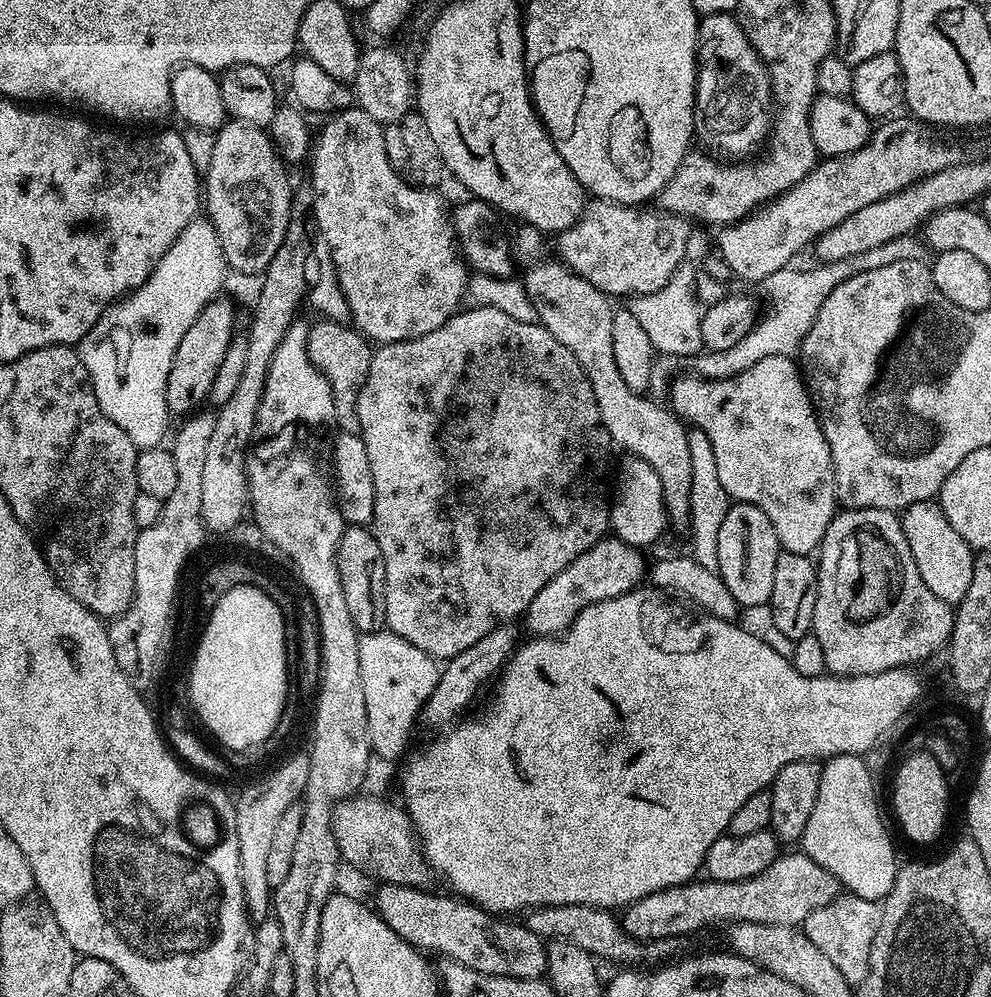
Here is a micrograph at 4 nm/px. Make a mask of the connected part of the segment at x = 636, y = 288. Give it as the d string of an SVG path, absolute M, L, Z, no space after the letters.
M589 199L578 222L555 237L555 255L560 263L565 264L574 274L586 278L590 286L594 286L609 298L631 298L662 290L662 286L670 282L674 270L678 270L678 266L685 263L687 256L684 255L687 254L688 243L692 240L693 225L683 216L672 216L659 210L644 211L648 210L641 210L630 204L616 204L613 200Z

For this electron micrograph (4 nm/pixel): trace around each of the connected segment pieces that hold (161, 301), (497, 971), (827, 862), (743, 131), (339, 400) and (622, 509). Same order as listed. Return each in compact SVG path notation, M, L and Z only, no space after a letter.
M206 218L191 220L186 230L182 230L182 234L178 234L178 238L162 254L148 281L123 300L109 304L98 322L94 322L92 329L80 341L78 351L92 379L98 406L110 422L126 430L130 442L134 442L138 450L159 448L165 443L164 431L170 421L166 406L166 378L170 378L174 350L178 350L178 342L182 342L186 330L194 326L194 320L202 314L204 307L221 295L224 272L228 271L229 266L222 254L222 242L218 242L218 234L212 223Z
M380 884L377 889L376 904L374 903L375 911L379 912L380 917L388 923L390 930L394 930L394 934L398 934L398 938L402 938L408 944L413 944L414 947L423 950L425 953L433 954L432 952L437 952L437 957L453 960L462 966L470 966L470 970L478 970L482 974L490 974L491 976L509 976L515 980L534 980L545 975L548 966L548 953L546 951L545 941L531 932L523 923L507 924L507 922L504 921L507 919L501 918L499 915L490 912L485 912L484 909L476 907L475 904L463 898L457 898L452 894L447 894L448 896L439 896L438 893L432 892L433 890L411 888L410 886L398 886L397 884Z
M859 755L834 756L823 761L818 802L814 802L810 822L806 822L802 851L814 858L818 866L830 870L830 874L838 878L841 889L858 898L880 902L894 886L898 861L892 836L880 817L872 772L864 760L865 757Z
M730 12L700 16L696 42L695 139L701 140L705 144L701 145L711 155L728 162L751 157L757 151L755 148L767 141L774 123L774 112L770 107L773 103L772 80L768 77L768 65L760 59L735 15Z
M320 318L308 329L308 353L310 362L330 382L330 390L334 398L334 424L340 432L359 433L358 394L362 394L362 385L366 382L366 374L370 374L373 345L355 327L347 323Z
M625 455L623 459L620 464L620 477L617 480L615 477L614 495L610 500L610 532L615 539L644 550L647 549L647 544L654 543L663 534L664 528L669 527L661 483L658 482L658 474L654 474L650 464L642 462L642 458Z

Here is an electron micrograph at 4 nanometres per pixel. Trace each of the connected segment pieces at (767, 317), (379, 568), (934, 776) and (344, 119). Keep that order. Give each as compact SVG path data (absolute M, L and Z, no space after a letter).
M915 235L892 239L890 242L874 246L865 253L852 254L837 262L816 264L808 270L796 270L794 266L775 271L759 283L763 296L766 298L766 310L759 315L755 325L747 332L745 338L734 346L721 349L709 349L691 357L691 371L706 380L729 380L754 366L764 358L797 355L806 334L810 332L814 319L817 318L823 302L842 282L869 270L878 270L900 261L925 261L928 248Z
M364 526L345 527L336 551L336 569L356 631L361 634L381 631L386 618L386 566L382 562L382 550L378 550L376 536L371 530Z
M909 751L909 756L896 768L896 777L892 780L892 808L896 811L896 820L908 840L916 844L932 844L944 832L944 823L948 820L948 780L946 770L929 752Z
M358 107L345 108L335 114L329 115L324 124L324 129L316 136L316 145L312 148L312 193L311 215L316 215L316 224L320 227L318 236L326 240L330 246L330 254L333 255L336 267L337 280L341 284L342 294L345 295L351 312L351 323L369 341L377 345L393 344L410 338L418 338L422 334L430 334L430 330L438 330L445 322L455 316L465 299L468 290L468 278L470 269L463 256L458 251L456 232L452 229L452 217L450 208L444 205L444 200L439 196L439 191L419 188L408 184L395 172L394 166L390 164L386 156L386 142L384 141L384 128L377 120L370 118Z

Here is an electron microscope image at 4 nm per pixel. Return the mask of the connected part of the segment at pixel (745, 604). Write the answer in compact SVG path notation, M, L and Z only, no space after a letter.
M733 503L718 530L718 566L726 590L741 609L760 608L769 603L774 590L774 565L778 563L781 551L774 526L766 514L753 504Z

